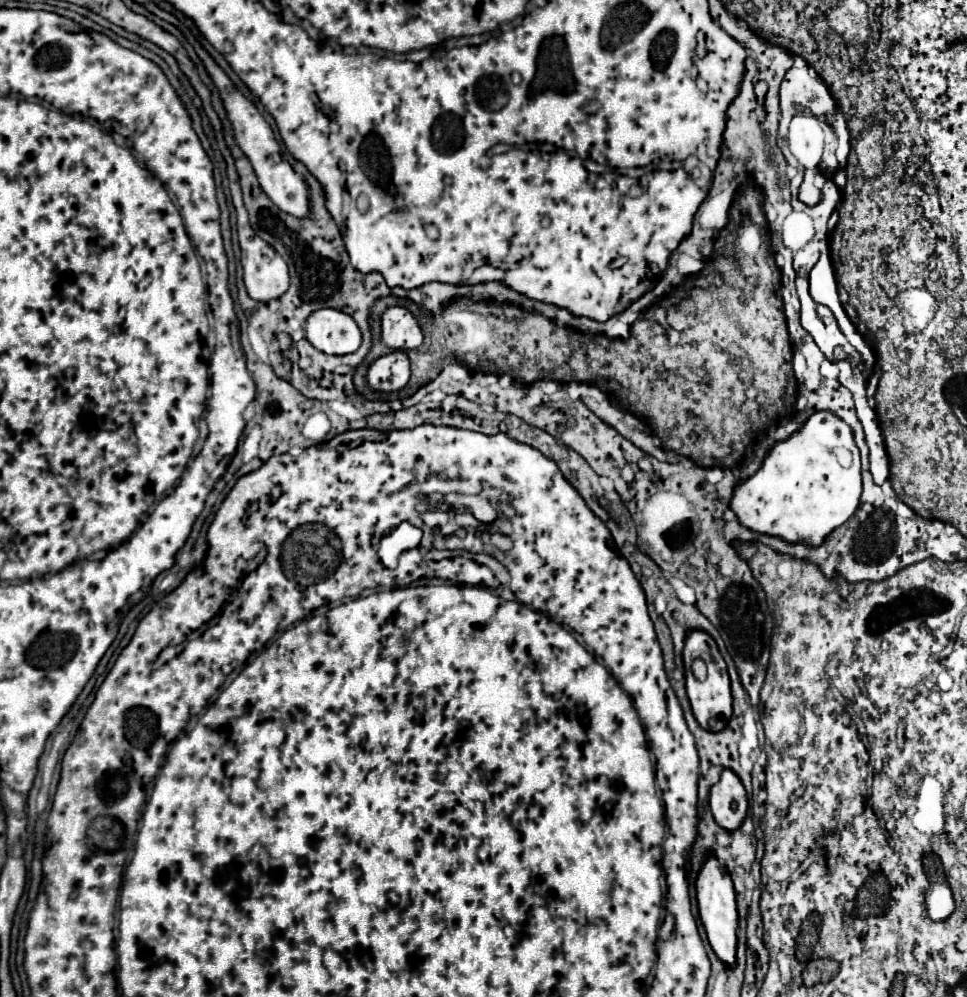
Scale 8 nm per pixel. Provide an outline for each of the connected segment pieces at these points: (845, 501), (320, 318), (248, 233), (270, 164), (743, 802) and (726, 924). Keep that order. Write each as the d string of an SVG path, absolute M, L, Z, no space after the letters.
M816 412L808 418L802 430L792 434L788 440L778 442L764 458L762 468L748 480L738 482L730 508L736 512L740 524L750 530L780 536L788 542L806 542L818 546L826 534L842 526L858 508L862 494L860 476L860 452L854 444L852 428L830 412Z
M334 308L316 310L308 318L306 338L320 352L334 356L356 352L362 344L362 334L354 318Z
M232 186L230 190L232 190L232 202L236 208L236 216L238 216L238 240L240 240L240 248L242 248L242 268L244 268L246 290L248 290L250 298L254 298L258 302L268 302L272 298L280 298L290 286L288 266L286 266L284 258L268 242L264 242L260 236L254 236L254 230L250 228L250 222L248 222L248 212L242 202L242 190L236 186Z
M196 42L196 50L200 54L200 58L204 60L204 66L208 70L208 74L212 76L214 84L218 86L220 90L220 96L224 100L224 106L226 106L226 112L228 112L228 118L234 126L234 136L236 136L236 142L238 146L242 148L242 152L250 158L252 166L254 166L254 172L260 180L260 186L262 190L268 194L268 198L284 212L296 216L296 218L306 218L310 214L310 198L308 198L308 184L306 180L294 172L294 168L282 158L282 152L280 152L280 146L274 138L274 132L270 128L270 124L264 120L264 116L260 114L260 110L252 104L252 100L248 100L234 84L232 80L226 76L226 72L202 50L202 46Z
M724 770L720 782L710 790L710 808L714 820L724 830L736 830L748 812L748 796L740 778L732 770Z
M708 856L704 862L698 880L696 880L696 892L698 892L698 910L700 910L700 920L704 924L708 942L716 956L726 964L734 966L736 964L736 928L738 928L738 912L736 912L736 892L730 880L730 874L726 868L716 860L716 856Z

